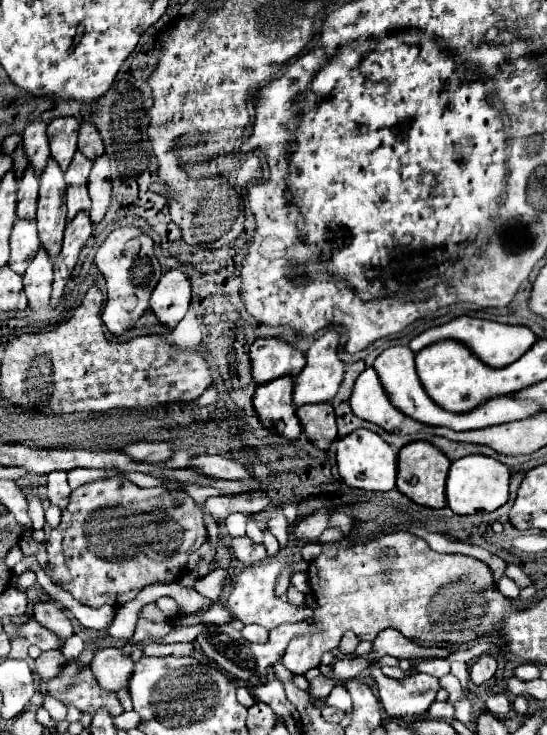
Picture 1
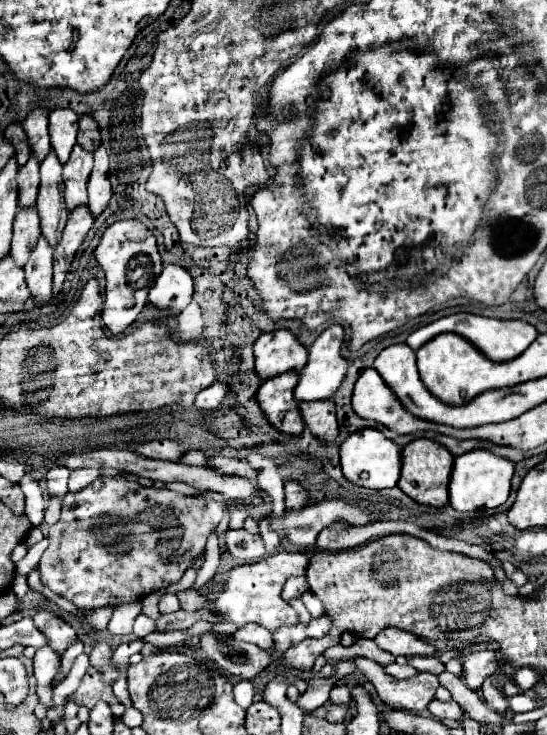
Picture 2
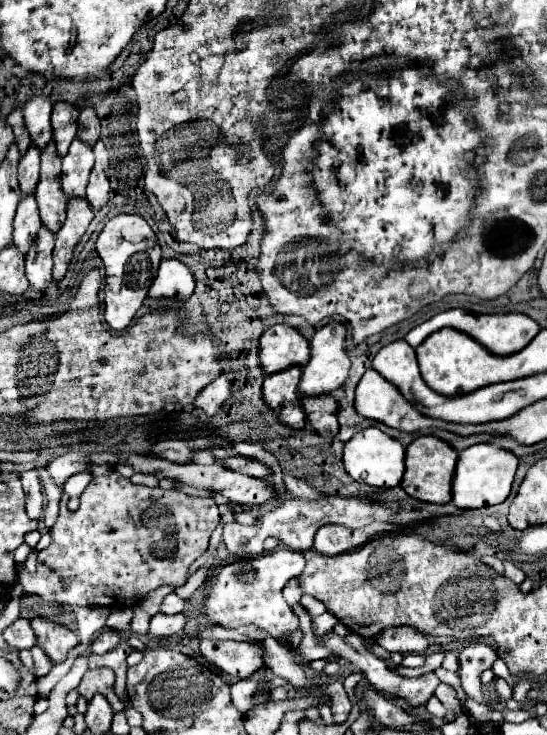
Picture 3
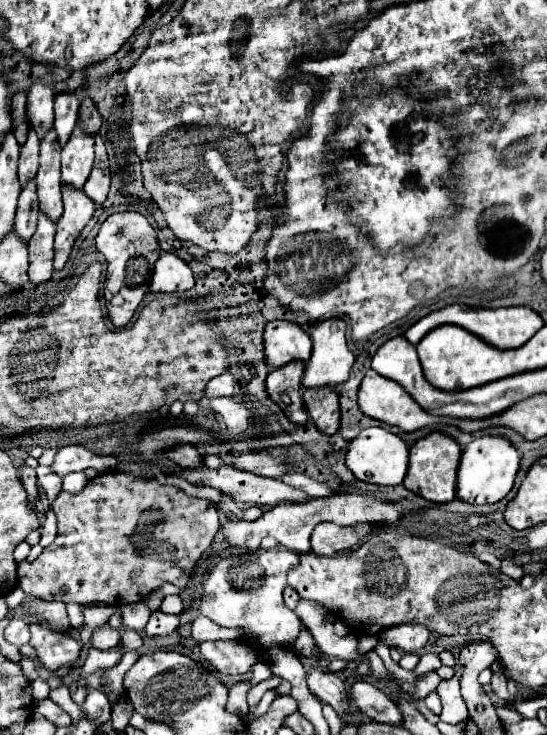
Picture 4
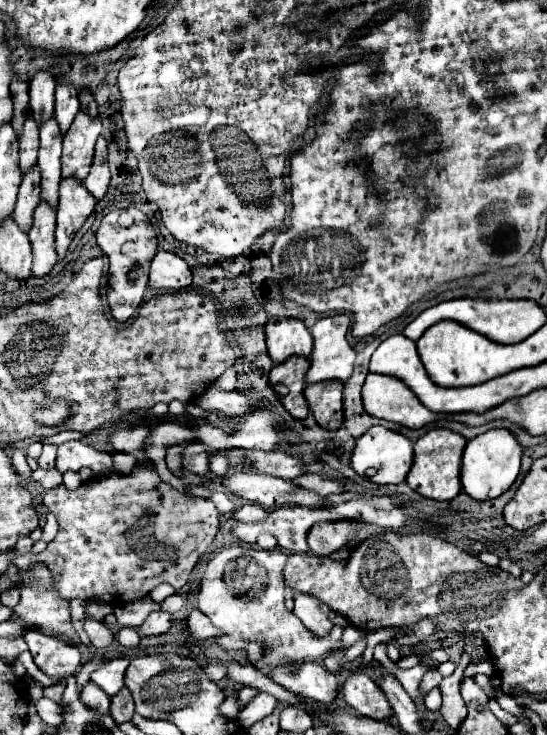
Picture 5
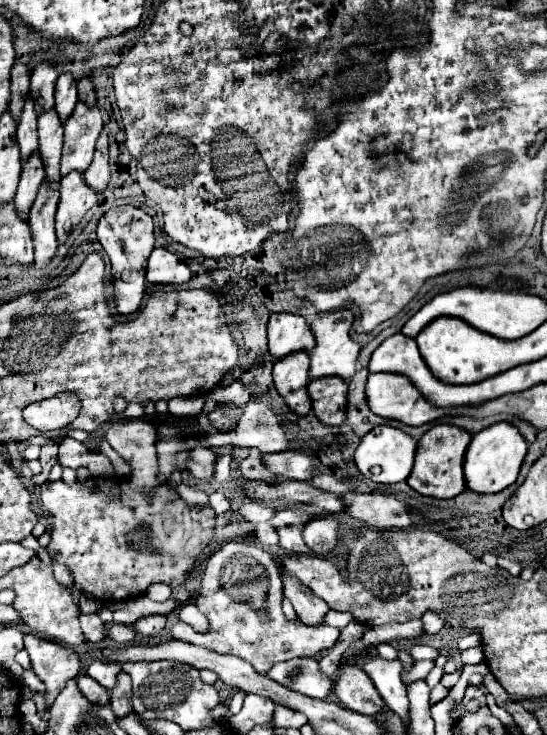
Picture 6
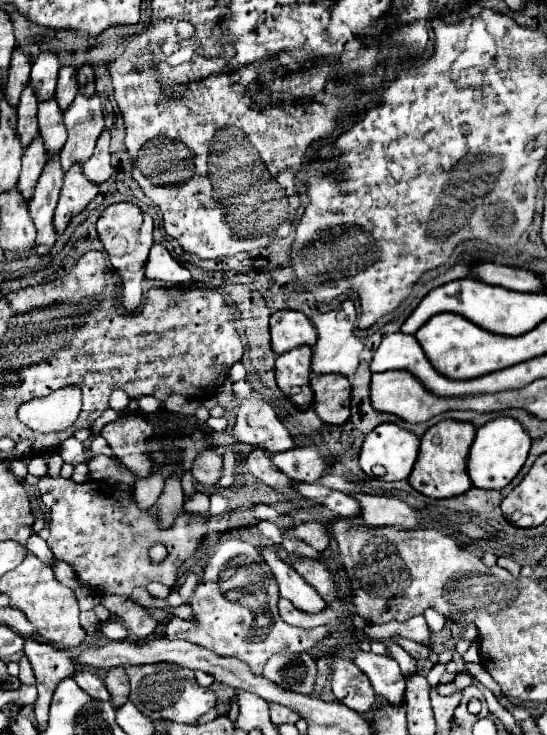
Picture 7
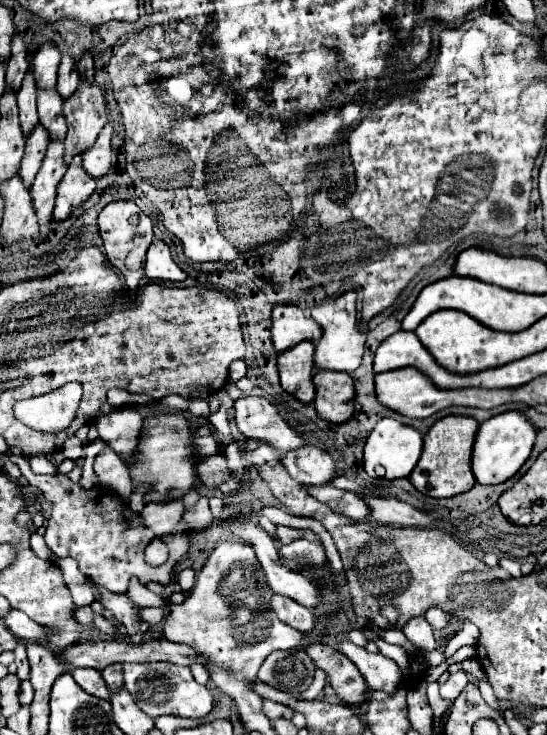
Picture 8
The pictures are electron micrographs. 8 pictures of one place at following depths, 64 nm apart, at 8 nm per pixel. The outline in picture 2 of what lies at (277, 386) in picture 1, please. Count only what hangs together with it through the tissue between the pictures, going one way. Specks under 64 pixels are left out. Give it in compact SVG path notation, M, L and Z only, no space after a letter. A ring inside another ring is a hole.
M294 370L278 374L262 382L256 398L268 420L282 432L300 434L304 430L302 414L298 412L298 402L294 400L294 388L298 384L298 374Z

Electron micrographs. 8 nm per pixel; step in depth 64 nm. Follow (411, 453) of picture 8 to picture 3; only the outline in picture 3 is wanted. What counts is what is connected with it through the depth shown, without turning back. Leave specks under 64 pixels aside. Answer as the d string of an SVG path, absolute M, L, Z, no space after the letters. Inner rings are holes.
M366 428L366 430L354 434L344 444L342 462L344 462L346 472L356 482L364 482L364 484L378 486L378 488L392 488L392 486L398 486L402 476L404 476L404 470L406 470L406 450L404 450L404 446L396 438L390 438L380 428Z

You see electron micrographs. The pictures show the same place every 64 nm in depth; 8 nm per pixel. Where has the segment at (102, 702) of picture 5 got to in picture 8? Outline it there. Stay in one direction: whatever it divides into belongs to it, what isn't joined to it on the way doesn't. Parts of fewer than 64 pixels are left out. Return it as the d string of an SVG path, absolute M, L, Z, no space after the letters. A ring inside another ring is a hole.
M74 668L72 670L72 676L74 680L78 682L78 686L82 686L88 694L94 694L96 698L110 698L110 692L108 692L108 686L102 678L102 674L94 668Z

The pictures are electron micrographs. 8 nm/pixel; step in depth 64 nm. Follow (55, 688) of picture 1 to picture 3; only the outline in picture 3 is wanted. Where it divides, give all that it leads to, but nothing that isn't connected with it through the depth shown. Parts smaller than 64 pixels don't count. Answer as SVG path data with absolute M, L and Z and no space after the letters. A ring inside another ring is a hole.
M110 668L88 670L84 674L84 678L82 678L82 686L78 688L78 692L86 700L90 700L94 694L106 696L106 700L110 702L110 706L112 706L114 712L118 712L118 710L124 708L124 702L114 692L114 672Z

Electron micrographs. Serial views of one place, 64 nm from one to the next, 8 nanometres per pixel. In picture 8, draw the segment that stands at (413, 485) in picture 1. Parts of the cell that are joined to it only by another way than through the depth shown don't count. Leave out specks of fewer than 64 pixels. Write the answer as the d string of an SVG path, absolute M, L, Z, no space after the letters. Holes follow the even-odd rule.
M450 414L438 420L424 436L422 456L416 468L412 470L412 474L408 476L414 488L432 498L450 498L470 490L476 484L476 478L472 474L472 446L474 446L478 428L480 428L480 422L470 416ZM426 484L432 484L432 488L428 490Z

